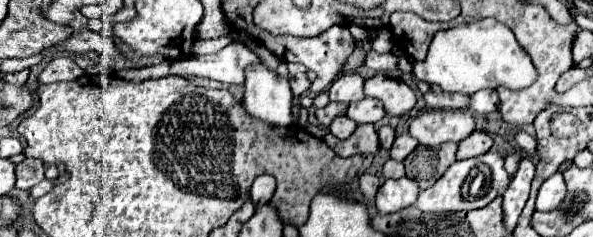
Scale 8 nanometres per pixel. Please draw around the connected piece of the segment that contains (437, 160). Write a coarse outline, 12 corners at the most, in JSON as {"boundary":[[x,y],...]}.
{"boundary":[[457,143],[419,145],[407,177],[427,189],[455,161]]}

